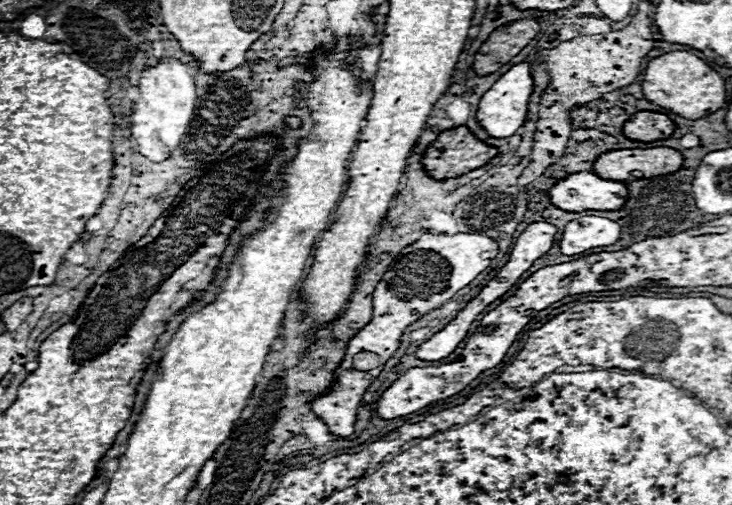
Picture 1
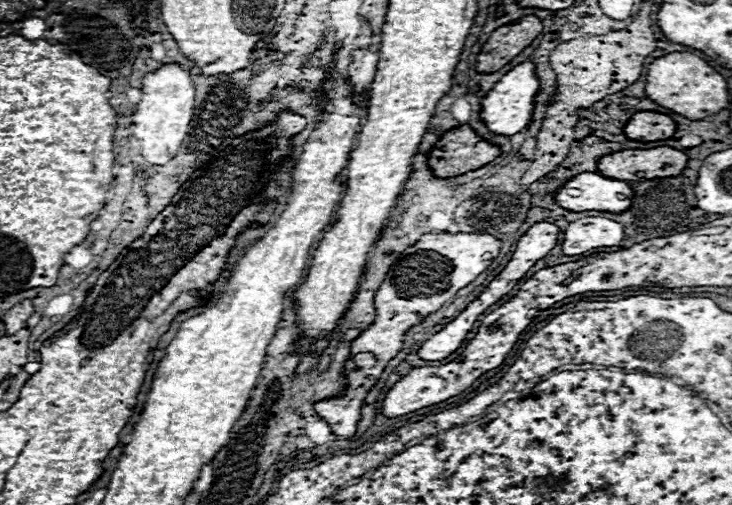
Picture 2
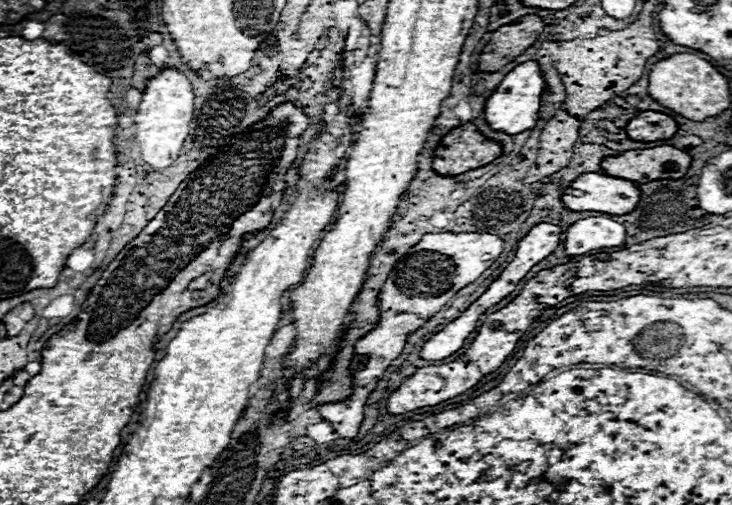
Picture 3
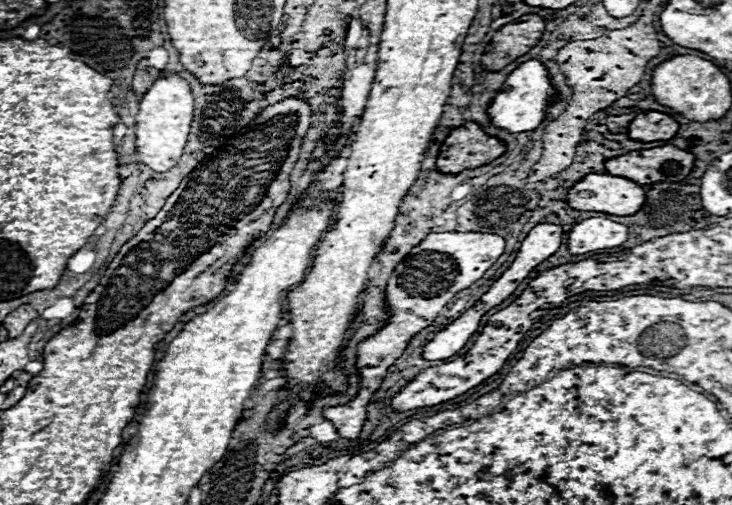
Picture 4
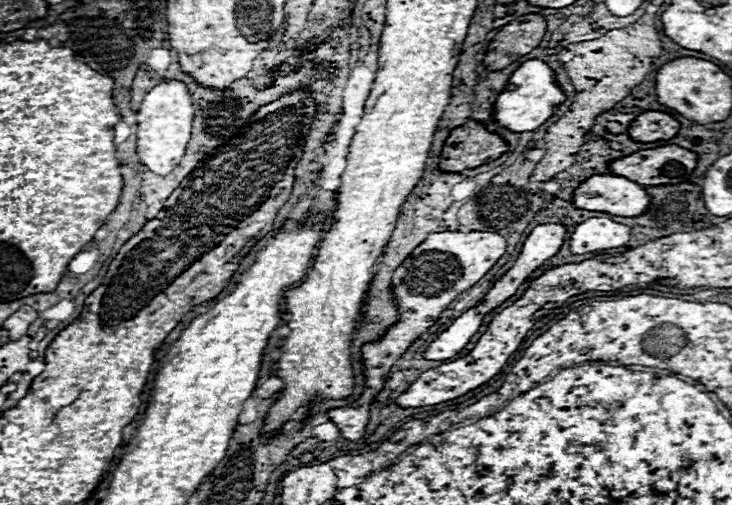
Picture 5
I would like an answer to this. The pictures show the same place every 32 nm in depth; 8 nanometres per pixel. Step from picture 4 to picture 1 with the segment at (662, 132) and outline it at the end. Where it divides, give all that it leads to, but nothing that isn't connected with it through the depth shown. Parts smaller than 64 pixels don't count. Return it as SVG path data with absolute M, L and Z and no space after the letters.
M638 112L622 126L622 134L628 140L636 142L654 142L666 140L672 136L676 124L660 112Z

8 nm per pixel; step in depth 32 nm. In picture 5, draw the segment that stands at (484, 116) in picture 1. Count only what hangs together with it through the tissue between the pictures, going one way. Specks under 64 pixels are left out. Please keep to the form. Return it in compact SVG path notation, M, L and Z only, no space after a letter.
M528 60L524 62L518 70L514 70L514 74L508 78L506 88L502 90L502 94L498 94L496 102L494 102L494 120L512 130L512 132L532 132L536 130L540 124L544 124L554 108L564 102L564 94L558 88L558 84L554 82L554 72L548 68L548 64L544 64L542 60Z

